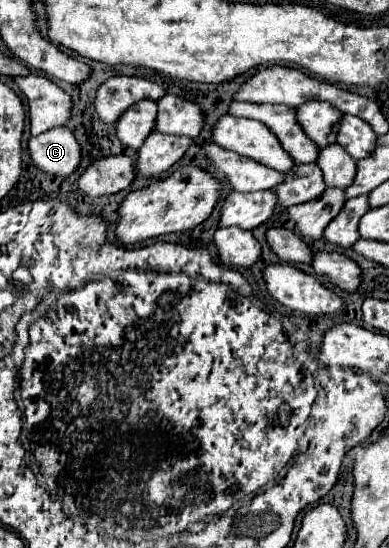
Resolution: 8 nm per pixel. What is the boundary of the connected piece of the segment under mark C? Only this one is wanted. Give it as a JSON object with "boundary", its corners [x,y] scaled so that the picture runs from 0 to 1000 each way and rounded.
{"boundary":[[[139,232],[134,239],[113,239],[93,250],[72,254],[72,279],[82,297],[113,312],[113,316],[134,316],[134,319],[180,319],[201,297],[206,297],[206,265],[195,261],[185,239],[175,239],[170,232]]]}

